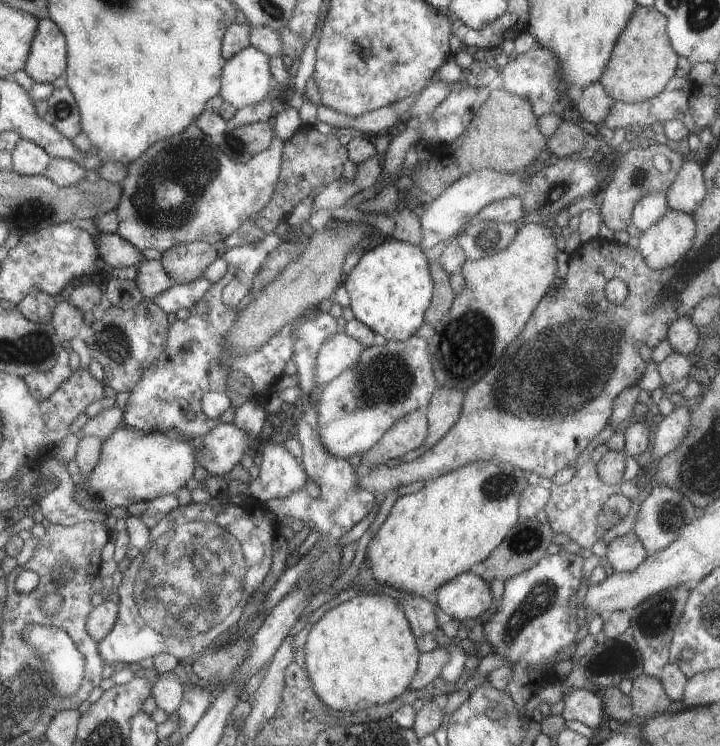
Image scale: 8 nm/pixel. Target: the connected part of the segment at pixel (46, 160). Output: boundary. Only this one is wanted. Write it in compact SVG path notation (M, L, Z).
M22 139L13 150L12 170L23 175L44 175L54 157L37 142Z

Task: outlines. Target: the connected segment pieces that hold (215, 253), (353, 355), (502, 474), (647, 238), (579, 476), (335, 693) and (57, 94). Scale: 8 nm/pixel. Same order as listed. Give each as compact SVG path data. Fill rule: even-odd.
M208 241L176 245L163 253L161 261L174 282L193 283L204 277L204 272L220 257L220 251Z
M344 333L331 334L321 348L317 366L317 383L320 388L333 378L339 377L345 370L359 363L365 348L352 337Z
M474 461L425 481L418 492L402 495L369 542L365 562L373 578L386 589L400 589L435 602L437 590L490 556L514 528L519 518L519 498L529 485L527 471L508 463Z
M670 209L640 235L640 254L651 269L664 270L687 256L696 231L692 215Z
M586 459L576 467L571 480L566 484L552 485L547 505L544 507L549 525L555 534L565 534L581 548L592 548L597 541L597 516L602 512L604 503L616 495L627 496L632 501L641 495L641 486L637 480L607 485L597 475L597 463Z
M388 590L382 594L364 594L356 596L351 600L343 602L339 606L336 606L325 612L322 618L318 619L318 624L311 632L308 642L305 644L306 648L306 666L311 674L315 686L315 692L318 693L322 700L326 701L326 704L330 708L338 711L350 711L356 712L364 708L370 708L370 706L378 706L389 703L395 698L398 698L401 694L404 694L411 686L411 682L417 673L417 666L419 665L419 654L418 647L416 646L416 636L412 632L410 623L404 614L401 602L398 599L392 598L388 594Z
M72 87L57 88L48 102L50 107L45 119L58 127L63 135L75 139L84 132L81 108Z

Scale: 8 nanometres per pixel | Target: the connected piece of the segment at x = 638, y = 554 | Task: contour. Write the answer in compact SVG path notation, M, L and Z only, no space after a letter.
M632 531L614 538L612 542L606 545L608 548L605 556L606 562L616 572L631 571L642 564L650 555Z

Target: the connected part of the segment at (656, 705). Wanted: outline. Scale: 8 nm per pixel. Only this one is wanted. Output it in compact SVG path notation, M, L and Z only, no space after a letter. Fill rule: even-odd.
M644 672L633 679L633 688L629 697L635 718L654 717L667 713L677 706L664 692L662 683L658 678L646 675Z

